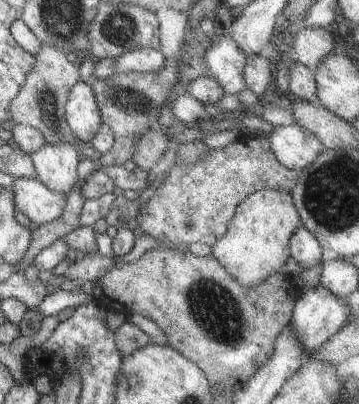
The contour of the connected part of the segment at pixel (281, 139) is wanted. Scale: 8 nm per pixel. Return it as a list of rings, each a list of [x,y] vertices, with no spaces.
[[[276,125],[272,132],[264,135],[268,144],[270,145],[270,150],[276,157],[276,160],[286,168],[302,170],[307,164],[312,162],[318,153],[324,150],[321,147],[320,141],[305,128],[299,127],[298,125]]]

